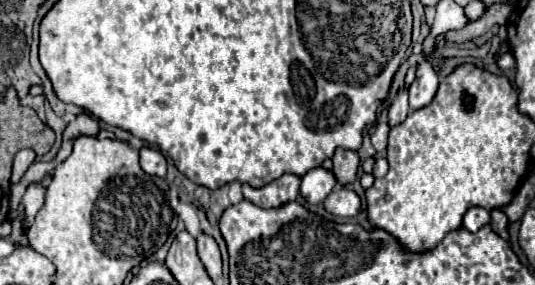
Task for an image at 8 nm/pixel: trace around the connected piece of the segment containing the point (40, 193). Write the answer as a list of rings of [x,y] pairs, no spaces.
[[[32,183],[28,185],[26,189],[26,195],[22,199],[24,207],[26,207],[26,215],[22,215],[22,227],[28,229],[36,217],[36,213],[40,211],[40,207],[44,205],[44,195],[46,195],[46,189],[42,183]]]

